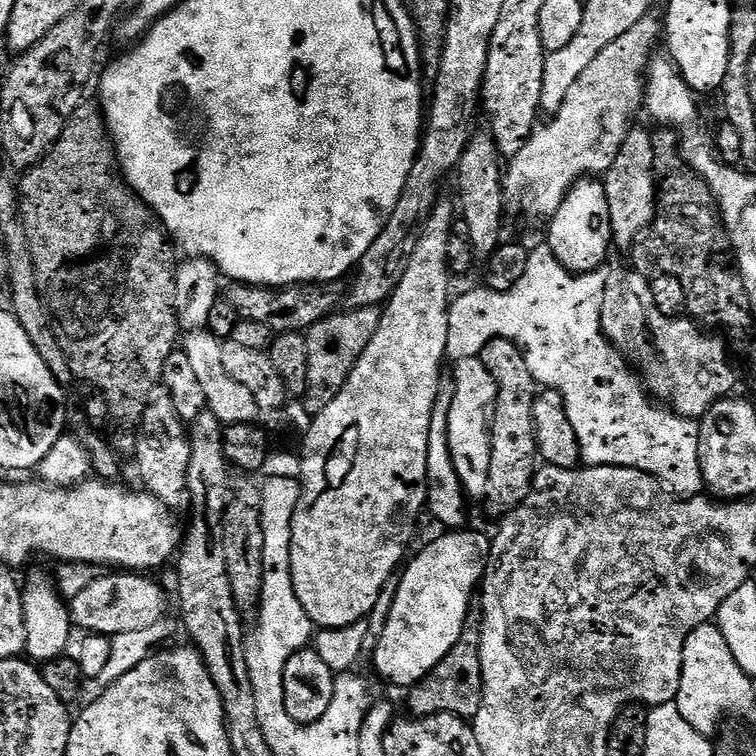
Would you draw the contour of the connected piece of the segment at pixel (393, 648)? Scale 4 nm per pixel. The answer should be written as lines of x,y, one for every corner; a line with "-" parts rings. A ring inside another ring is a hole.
445,531
443,533
445,536
430,541
416,557
413,555
403,571
399,573
394,602
390,606
386,626
375,644
377,674
385,676
390,683
397,684
401,690
411,688
427,672
434,670
434,666
438,666
438,662
442,662
442,658
450,654
454,642
458,642
462,634
468,610
473,607
474,597
484,579
484,571
490,563
487,538
480,532
468,531

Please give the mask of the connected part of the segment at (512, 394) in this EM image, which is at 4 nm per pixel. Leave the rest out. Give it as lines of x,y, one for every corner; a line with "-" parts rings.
494,338
486,342
480,351
480,361
494,378
496,407
492,414
492,441
490,442
490,482
486,505
496,518
503,518
513,512
526,498
532,488
532,478
538,467
534,428
534,404
538,395
536,379
526,366
522,350
514,342

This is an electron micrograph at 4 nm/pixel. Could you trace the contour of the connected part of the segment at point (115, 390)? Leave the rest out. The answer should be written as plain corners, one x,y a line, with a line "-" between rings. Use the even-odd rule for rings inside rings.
85,102
66,122
62,134
54,142
54,146
47,154
33,164
31,168
19,177
18,191
20,193
20,218
24,222
26,238
30,246
30,254
34,258
34,274
38,282
38,294
42,306
48,312
54,325
56,341
62,346
66,358
70,362
70,370
77,381
85,380
88,384
97,384
113,421
121,420
124,424
139,425
144,412
149,408
153,399
152,387
159,385
164,379
166,358
177,351
178,325
176,322
176,266
177,253
174,251
173,241
164,231
156,215
142,203
139,196
129,188
116,162
116,149
104,126
103,115
95,103

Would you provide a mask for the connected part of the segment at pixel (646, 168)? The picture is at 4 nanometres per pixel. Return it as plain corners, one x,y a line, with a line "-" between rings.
639,126
633,127
622,142
618,158
614,158
614,166
610,166
610,170
602,177
606,202
610,202
612,243
617,249
631,249
642,233
652,225
652,219
656,216
658,173
654,162
652,138
651,131
647,132

